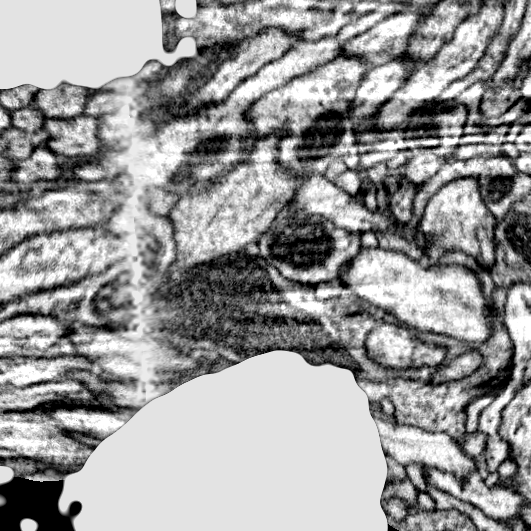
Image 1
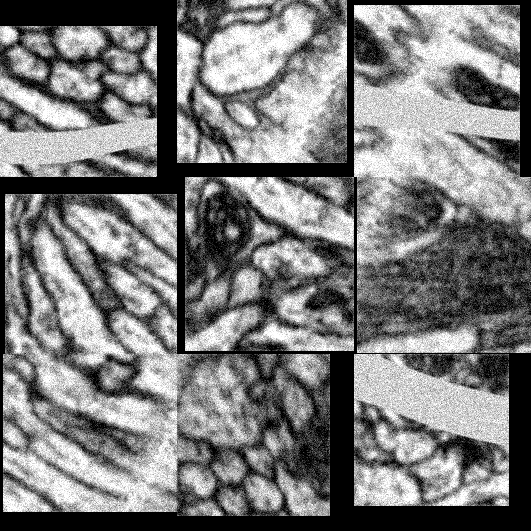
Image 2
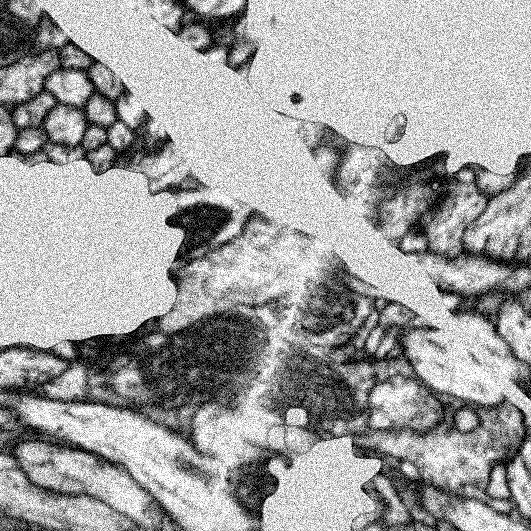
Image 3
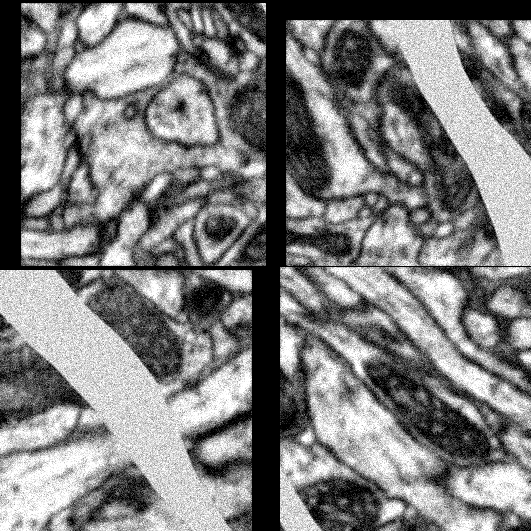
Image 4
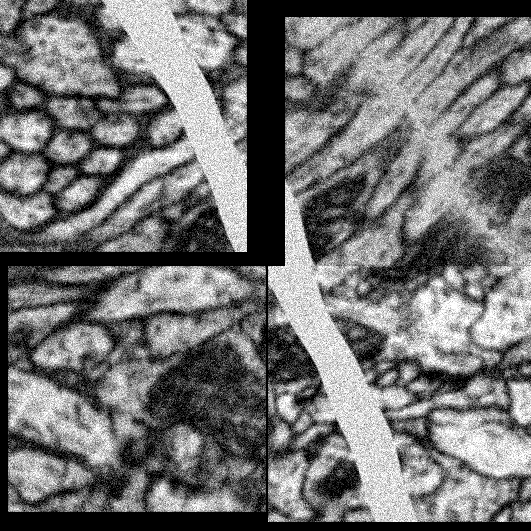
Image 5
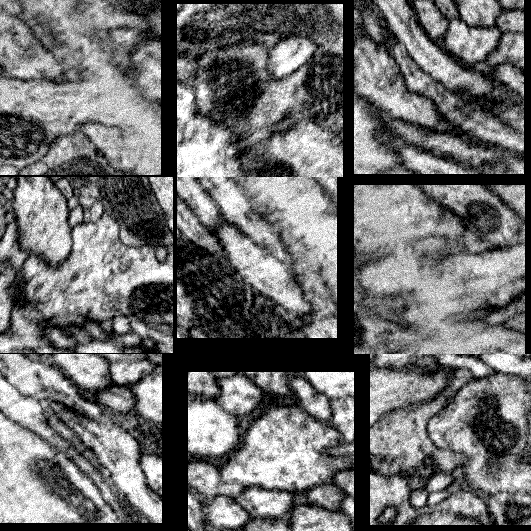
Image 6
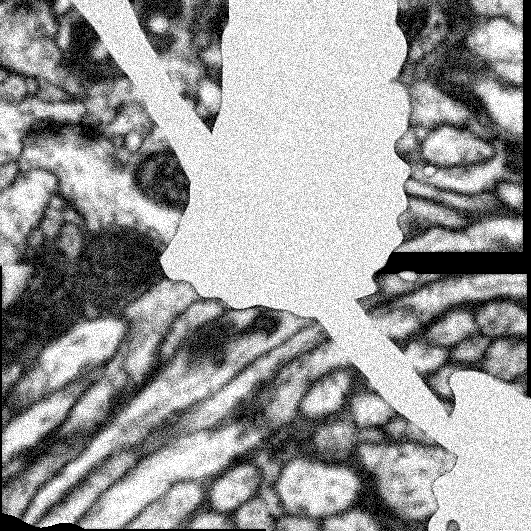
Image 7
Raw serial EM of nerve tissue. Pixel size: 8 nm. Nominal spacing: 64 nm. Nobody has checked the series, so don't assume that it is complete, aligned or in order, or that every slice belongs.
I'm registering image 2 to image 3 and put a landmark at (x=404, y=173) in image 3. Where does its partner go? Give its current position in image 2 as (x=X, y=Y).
(x=499, y=376)

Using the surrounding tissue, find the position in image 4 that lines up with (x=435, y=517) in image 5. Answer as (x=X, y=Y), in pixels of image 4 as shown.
(x=132, y=164)

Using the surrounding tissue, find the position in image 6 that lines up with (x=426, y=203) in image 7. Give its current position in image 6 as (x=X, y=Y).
(x=392, y=108)

